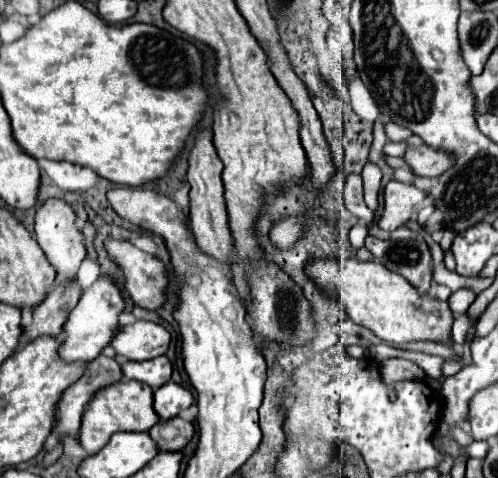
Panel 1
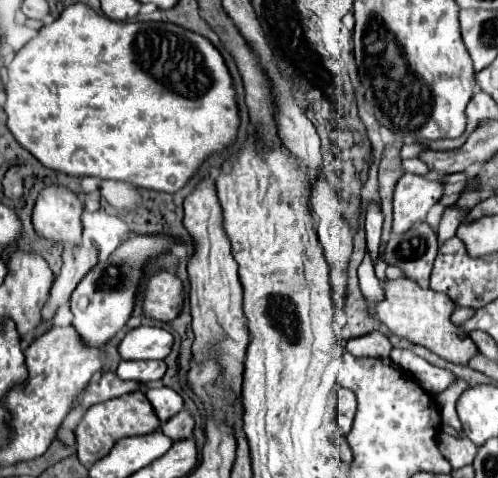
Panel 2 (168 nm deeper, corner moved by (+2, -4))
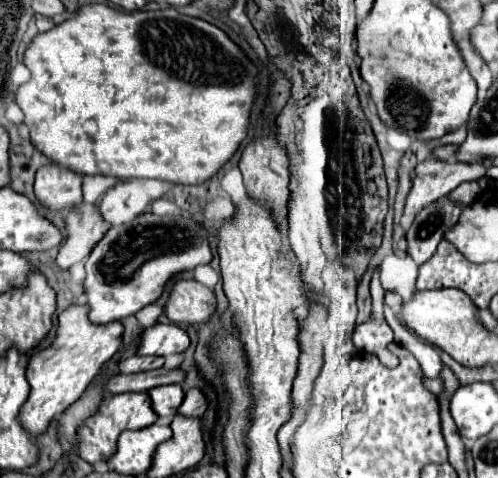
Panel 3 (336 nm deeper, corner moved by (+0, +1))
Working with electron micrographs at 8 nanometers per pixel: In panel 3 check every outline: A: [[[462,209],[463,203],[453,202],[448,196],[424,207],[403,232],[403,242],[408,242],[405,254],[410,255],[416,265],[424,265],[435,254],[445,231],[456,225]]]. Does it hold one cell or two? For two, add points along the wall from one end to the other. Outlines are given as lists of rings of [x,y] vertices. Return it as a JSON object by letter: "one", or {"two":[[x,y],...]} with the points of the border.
{"A":"one"}

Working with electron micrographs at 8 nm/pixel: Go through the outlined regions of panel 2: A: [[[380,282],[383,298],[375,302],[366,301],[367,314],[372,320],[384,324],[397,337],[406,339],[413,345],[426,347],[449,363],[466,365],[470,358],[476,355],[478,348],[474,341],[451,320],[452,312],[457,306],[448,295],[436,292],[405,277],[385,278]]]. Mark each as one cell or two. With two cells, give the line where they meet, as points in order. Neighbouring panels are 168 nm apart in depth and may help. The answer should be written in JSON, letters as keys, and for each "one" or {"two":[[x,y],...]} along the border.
{"A":"one"}

